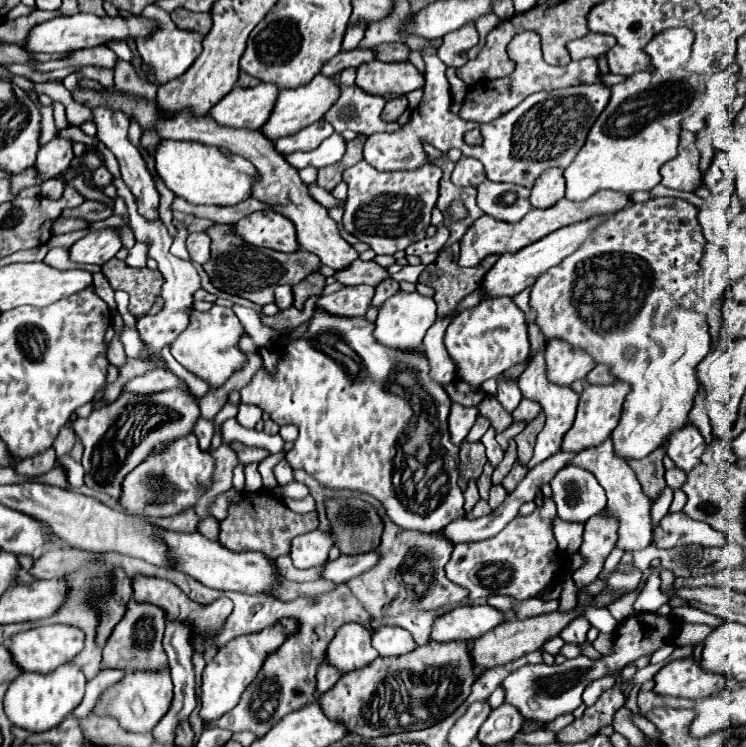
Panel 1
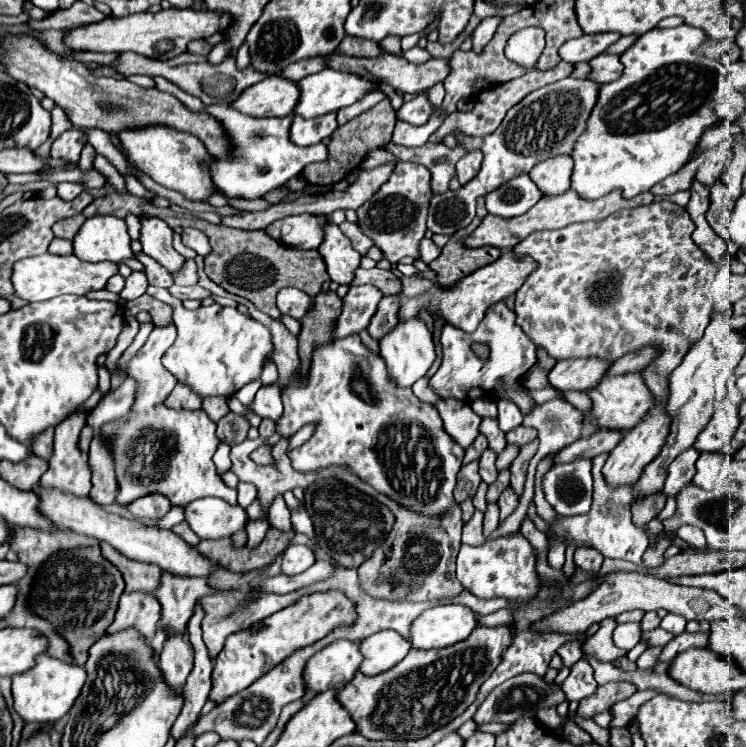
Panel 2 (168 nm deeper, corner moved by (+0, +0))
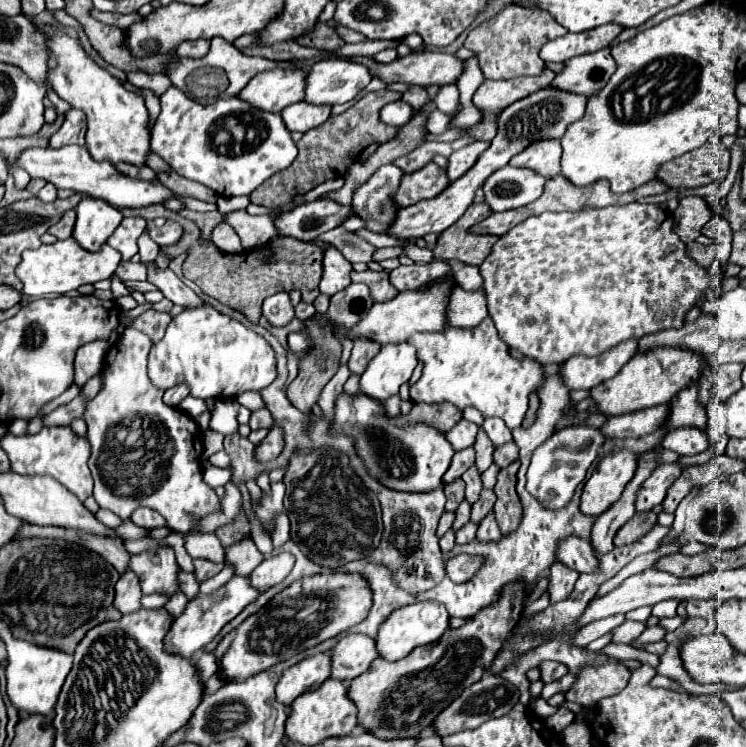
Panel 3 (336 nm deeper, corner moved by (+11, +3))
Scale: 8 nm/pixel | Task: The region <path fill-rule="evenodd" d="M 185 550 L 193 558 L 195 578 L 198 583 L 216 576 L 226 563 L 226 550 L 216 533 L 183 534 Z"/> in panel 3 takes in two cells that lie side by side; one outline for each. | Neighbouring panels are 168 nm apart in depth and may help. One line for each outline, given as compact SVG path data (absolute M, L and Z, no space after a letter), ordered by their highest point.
M216 533L183 534L185 550L193 559L204 558L216 563L226 563L226 550Z
M204 558L193 559L195 578L198 583L207 580L208 578L216 576L223 568L223 563L211 562Z

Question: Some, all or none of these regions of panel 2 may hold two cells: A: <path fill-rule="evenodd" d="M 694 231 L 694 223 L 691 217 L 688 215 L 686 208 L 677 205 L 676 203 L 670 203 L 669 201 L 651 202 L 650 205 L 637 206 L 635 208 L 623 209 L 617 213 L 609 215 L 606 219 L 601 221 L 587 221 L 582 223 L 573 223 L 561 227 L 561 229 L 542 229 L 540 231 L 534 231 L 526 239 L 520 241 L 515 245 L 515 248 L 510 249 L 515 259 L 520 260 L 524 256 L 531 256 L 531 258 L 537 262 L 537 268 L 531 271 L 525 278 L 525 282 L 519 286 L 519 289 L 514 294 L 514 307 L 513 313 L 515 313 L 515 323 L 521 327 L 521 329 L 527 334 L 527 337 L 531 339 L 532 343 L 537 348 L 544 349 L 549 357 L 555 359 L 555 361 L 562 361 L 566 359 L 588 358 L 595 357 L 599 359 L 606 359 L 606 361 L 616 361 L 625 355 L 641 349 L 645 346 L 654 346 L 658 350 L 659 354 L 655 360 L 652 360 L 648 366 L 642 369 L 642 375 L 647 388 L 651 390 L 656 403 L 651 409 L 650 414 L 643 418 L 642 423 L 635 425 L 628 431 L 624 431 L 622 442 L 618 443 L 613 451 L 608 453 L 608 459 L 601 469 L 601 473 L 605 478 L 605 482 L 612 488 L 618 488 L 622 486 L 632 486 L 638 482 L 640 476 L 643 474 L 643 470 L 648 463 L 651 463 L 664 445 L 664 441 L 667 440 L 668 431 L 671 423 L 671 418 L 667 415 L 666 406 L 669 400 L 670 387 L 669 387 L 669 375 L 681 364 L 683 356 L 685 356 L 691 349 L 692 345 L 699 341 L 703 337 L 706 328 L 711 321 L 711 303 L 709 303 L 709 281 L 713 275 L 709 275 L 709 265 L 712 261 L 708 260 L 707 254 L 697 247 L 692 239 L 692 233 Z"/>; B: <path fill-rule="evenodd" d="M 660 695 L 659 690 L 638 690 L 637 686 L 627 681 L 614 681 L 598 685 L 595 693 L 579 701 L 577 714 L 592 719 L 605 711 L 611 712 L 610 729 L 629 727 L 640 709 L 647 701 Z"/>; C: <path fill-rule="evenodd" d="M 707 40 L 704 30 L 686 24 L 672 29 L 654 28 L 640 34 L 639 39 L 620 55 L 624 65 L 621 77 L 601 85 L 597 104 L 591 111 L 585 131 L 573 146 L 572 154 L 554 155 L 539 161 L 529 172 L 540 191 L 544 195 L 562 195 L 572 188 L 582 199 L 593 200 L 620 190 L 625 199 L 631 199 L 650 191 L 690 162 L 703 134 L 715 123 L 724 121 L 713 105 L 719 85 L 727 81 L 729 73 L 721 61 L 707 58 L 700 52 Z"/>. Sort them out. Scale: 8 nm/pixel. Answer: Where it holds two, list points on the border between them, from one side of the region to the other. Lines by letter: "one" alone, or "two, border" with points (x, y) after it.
A: one
B: two, border (637, 689), (627, 698), (615, 702), (610, 707), (610, 710)
C: two, border (572, 154), (571, 171), (571, 187)

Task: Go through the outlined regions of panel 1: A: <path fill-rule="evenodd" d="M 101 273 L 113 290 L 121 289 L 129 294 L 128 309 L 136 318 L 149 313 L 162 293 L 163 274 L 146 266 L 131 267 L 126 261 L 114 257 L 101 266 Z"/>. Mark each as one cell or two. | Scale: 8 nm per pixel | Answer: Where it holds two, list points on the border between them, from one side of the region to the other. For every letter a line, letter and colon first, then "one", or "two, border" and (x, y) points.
A: one

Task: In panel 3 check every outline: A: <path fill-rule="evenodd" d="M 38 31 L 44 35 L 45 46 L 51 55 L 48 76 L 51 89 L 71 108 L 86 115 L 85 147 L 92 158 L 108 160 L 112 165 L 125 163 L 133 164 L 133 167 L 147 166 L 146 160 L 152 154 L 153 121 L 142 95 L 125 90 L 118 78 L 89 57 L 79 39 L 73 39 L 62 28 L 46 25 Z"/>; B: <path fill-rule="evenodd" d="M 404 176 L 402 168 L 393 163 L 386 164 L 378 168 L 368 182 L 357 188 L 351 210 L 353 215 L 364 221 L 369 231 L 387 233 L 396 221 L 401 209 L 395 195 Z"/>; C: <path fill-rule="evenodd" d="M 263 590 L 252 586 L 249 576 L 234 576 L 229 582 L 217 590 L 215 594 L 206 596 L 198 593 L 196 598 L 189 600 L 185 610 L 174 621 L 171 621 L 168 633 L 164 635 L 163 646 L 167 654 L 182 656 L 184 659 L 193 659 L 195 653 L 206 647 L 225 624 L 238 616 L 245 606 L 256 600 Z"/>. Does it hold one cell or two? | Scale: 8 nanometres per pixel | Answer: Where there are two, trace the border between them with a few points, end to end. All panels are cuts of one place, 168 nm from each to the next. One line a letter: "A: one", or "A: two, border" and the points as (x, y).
A: one
B: one
C: one

